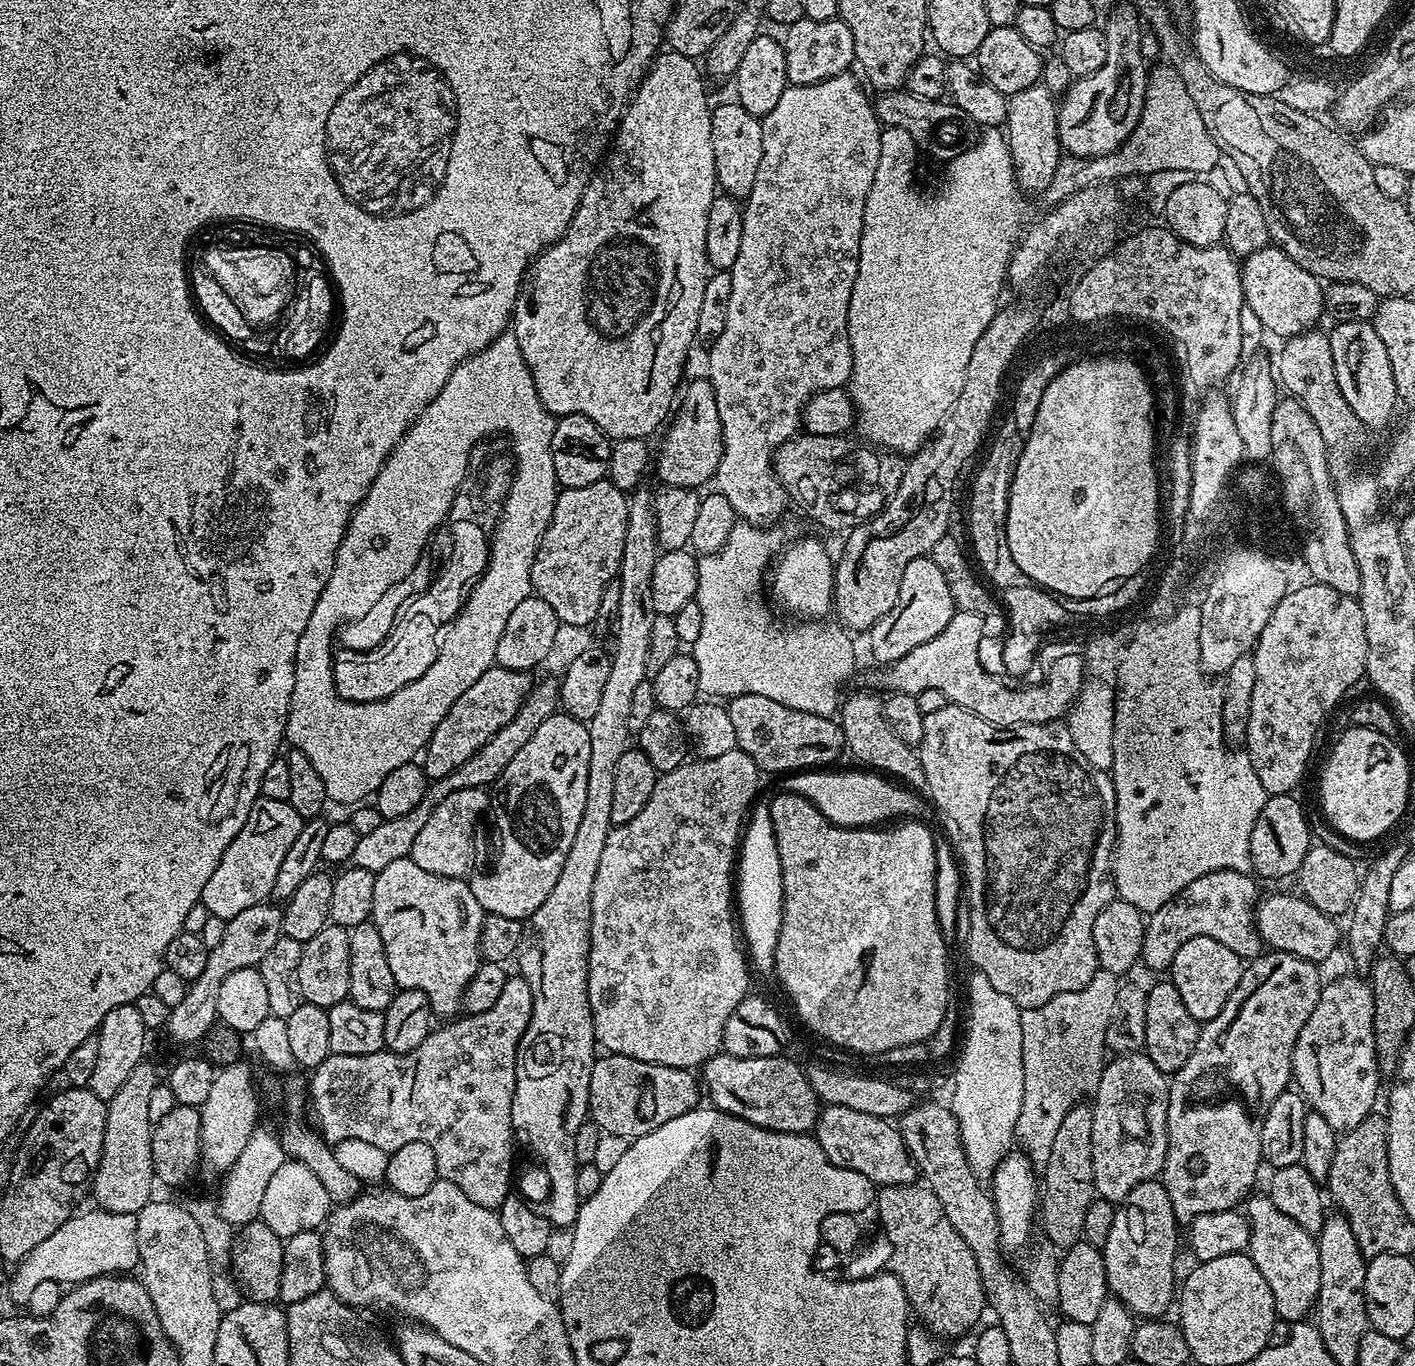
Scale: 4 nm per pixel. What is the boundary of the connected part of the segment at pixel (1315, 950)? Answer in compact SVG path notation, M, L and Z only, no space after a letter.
M1276 892L1273 896L1267 896L1256 905L1256 929L1261 941L1269 949L1319 962L1341 943L1342 932L1341 929L1340 932L1336 929L1337 921L1318 910L1304 896L1291 896L1288 892Z

